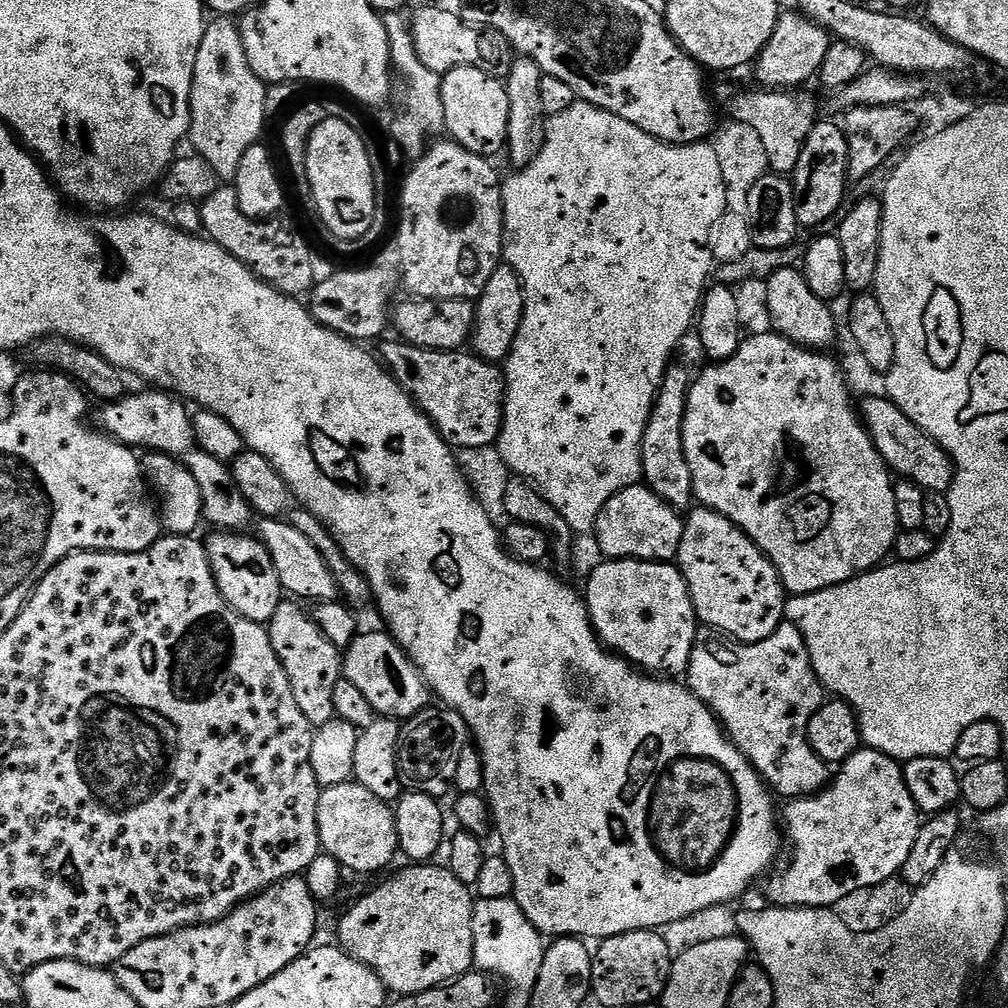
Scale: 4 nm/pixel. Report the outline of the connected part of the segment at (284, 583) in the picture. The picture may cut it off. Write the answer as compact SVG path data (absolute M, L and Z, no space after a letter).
M260 518L257 521L255 535L266 546L280 579L280 587L287 595L288 592L292 595L289 597L299 598L301 601L312 600L311 602L337 599L338 585L335 575L308 538L303 537L298 530L294 530L294 526L290 526L283 519Z

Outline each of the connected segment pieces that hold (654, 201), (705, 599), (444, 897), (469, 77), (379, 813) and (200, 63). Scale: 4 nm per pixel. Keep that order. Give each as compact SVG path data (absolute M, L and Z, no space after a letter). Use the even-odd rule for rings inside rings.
M577 102L566 110L562 110L562 114L547 117L546 123L542 128L542 143L539 145L536 155L527 161L519 170L516 170L516 173L514 173L509 180L507 177L507 179L503 181L502 195L504 197L503 259L506 261L506 264L516 272L516 276L519 278L524 290L524 316L521 319L521 326L517 332L516 340L513 342L512 350L506 359L508 372L506 368L504 425L500 428L498 447L511 475L528 481L536 491L541 492L543 496L560 511L562 518L566 518L566 522L572 528L573 533L580 534L580 532L588 532L588 534L592 534L595 533L596 530L598 514L602 514L606 502L610 502L610 498L614 498L614 494L618 494L627 488L633 488L635 484L641 483L644 475L644 471L642 470L642 438L644 437L644 431L646 430L648 419L652 413L652 403L656 401L656 395L660 389L664 371L670 367L670 361L673 359L673 357L671 358L672 351L679 346L680 339L682 339L691 328L693 331L694 317L697 315L701 299L709 287L710 279L708 280L708 275L711 274L712 268L714 269L714 261L709 248L710 230L713 227L713 223L717 221L718 218L721 218L724 212L727 211L727 186L723 182L721 167L718 166L717 155L714 154L711 143L667 144L658 138L654 138L650 134L646 134L642 130L638 130L638 126L626 122L626 118L618 118L618 114L610 114L606 110L602 110L593 104Z
M703 506L687 513L675 563L684 575L701 625L709 624L733 641L753 644L770 638L785 619L786 593L776 568L760 547L722 514Z
M416 862L372 888L340 920L339 947L358 962L370 966L384 987L397 997L443 988L474 968L474 892L446 866Z
M462 66L445 74L440 81L442 94L442 114L447 135L479 156L495 157L495 152L503 153L508 143L508 123L510 122L510 98L504 89L503 79L486 74L474 66Z
M349 782L323 789L318 798L318 834L321 849L340 863L341 869L352 872L380 872L395 856L400 843L396 829L396 814L389 801L378 798L366 786Z
M216 18L205 27L204 37L196 51L194 62L194 78L192 79L192 121L188 127L187 139L192 140L191 151L210 165L217 177L224 182L236 179L238 162L242 162L242 154L250 150L250 146L261 143L260 135L266 123L265 101L267 87L263 80L250 70L250 62L246 62L246 50L242 46L240 29L232 18Z

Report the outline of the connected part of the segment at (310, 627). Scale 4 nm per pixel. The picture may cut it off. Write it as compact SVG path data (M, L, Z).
M282 602L278 610L274 610L266 627L274 646L274 654L280 659L280 665L284 668L288 685L294 694L294 702L298 702L298 710L302 710L306 722L319 726L336 716L334 686L342 679L342 652L328 641L311 615L307 611L303 612L299 606L301 607L296 602Z

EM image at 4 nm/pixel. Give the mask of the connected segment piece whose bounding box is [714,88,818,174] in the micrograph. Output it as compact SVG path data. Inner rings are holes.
M722 88L714 96L717 101L729 99L728 116L733 121L745 123L758 134L765 147L769 169L776 174L791 174L798 166L810 130L818 123L816 100L804 90L756 91L760 92L736 92L732 96L730 89Z

